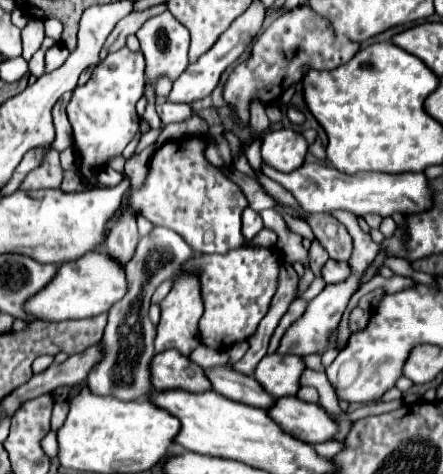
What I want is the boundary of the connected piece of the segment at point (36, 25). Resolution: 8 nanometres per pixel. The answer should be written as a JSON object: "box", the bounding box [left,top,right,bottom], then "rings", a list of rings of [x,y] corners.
{"box":[22,18,44,60],"rings":[[[30,18],[28,26],[22,30],[22,48],[24,48],[22,58],[30,60],[32,54],[40,48],[42,40],[44,40],[44,24],[42,24],[42,20]]]}

